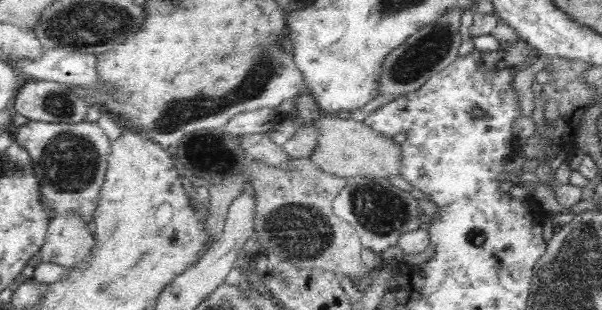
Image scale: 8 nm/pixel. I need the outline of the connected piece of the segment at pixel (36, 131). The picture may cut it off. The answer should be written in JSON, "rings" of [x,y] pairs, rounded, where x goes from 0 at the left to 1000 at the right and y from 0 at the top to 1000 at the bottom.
{"rings":[[[55,390],[28,410],[28,458],[55,510],[55,548],[68,587],[68,626],[76,668],[86,677],[86,697],[128,681],[145,716],[153,719],[153,697],[166,603],[171,597],[179,506],[186,484],[186,452],[161,394],[80,394]]]}

